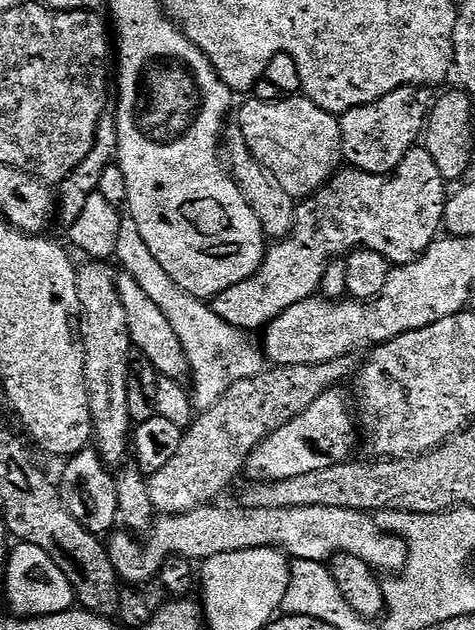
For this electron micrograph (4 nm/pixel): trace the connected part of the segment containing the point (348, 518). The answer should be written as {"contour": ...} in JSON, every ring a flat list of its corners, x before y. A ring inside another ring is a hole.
{"contour":[[210,504,186,514,161,516,154,521,144,541,138,540,128,532,114,533,108,539,107,545,111,564,118,579,125,584,141,584,137,582,149,582,152,578,154,581,160,575,168,558,204,560,227,552,264,546,279,550,298,562,325,564,337,554,350,554,359,556,359,560,363,560,378,572,384,570,401,572,406,568,406,542,398,535,379,530,374,519,360,510,347,508,279,508,248,512,237,510,220,510,217,504]]}

